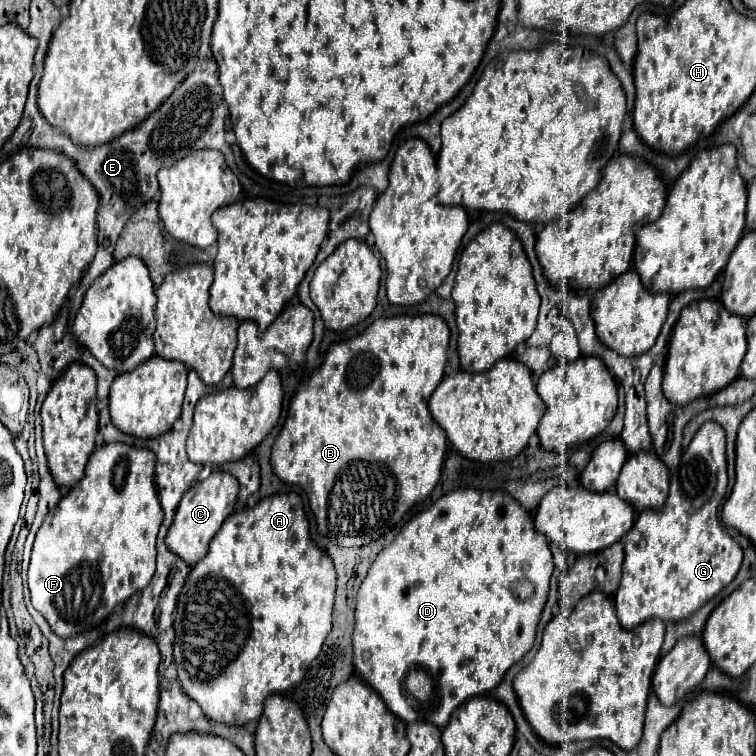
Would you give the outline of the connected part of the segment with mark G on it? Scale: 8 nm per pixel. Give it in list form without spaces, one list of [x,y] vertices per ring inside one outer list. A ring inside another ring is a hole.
[[[714,421],[704,423],[696,431],[688,449],[682,453],[678,469],[670,475],[670,491],[662,509],[646,509],[644,513],[640,513],[636,525],[622,537],[626,561],[622,583],[614,595],[614,603],[620,625],[624,629],[636,629],[652,617],[658,617],[662,621],[688,619],[736,577],[742,563],[742,549],[718,523],[718,507],[726,495],[728,485],[724,449],[724,429],[720,429],[720,425],[716,425]]]

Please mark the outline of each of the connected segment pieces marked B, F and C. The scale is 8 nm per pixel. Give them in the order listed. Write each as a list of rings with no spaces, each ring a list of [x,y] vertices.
[[[418,315],[418,317],[384,317],[384,319],[376,319],[362,335],[344,341],[344,343],[334,343],[326,357],[322,367],[318,369],[318,373],[314,373],[310,377],[308,383],[300,385],[296,395],[290,401],[290,411],[288,417],[284,421],[284,427],[280,431],[280,435],[276,437],[274,445],[272,445],[272,467],[274,473],[284,481],[284,483],[292,483],[292,485],[300,485],[306,495],[310,497],[310,509],[318,521],[318,533],[330,537],[332,541],[336,541],[338,545],[344,547],[362,547],[368,545],[376,539],[380,539],[384,533],[388,533],[402,517],[404,513],[424,501],[432,489],[436,487],[438,479],[440,479],[440,471],[442,471],[442,463],[444,463],[444,451],[446,451],[446,437],[444,431],[436,425],[436,421],[432,421],[430,413],[428,413],[428,397],[432,395],[432,391],[436,389],[436,385],[442,381],[444,375],[444,365],[446,365],[446,351],[448,351],[448,339],[450,339],[450,329],[446,325],[446,321],[438,315]]]
[[[106,443],[104,447],[96,449],[90,455],[84,479],[80,483],[76,483],[66,497],[62,497],[62,501],[46,515],[40,531],[36,533],[32,557],[30,557],[30,567],[28,567],[28,587],[32,593],[32,605],[50,623],[52,631],[58,637],[66,639],[66,637],[72,637],[76,633],[84,633],[84,631],[94,629],[96,625],[100,625],[106,617],[110,617],[114,613],[116,605],[126,603],[128,597],[142,591],[150,583],[154,569],[156,569],[156,535],[158,535],[158,527],[162,523],[162,517],[164,517],[164,511],[160,509],[160,501],[158,501],[158,493],[156,493],[156,485],[154,485],[154,453],[152,451],[136,449],[136,447],[130,447],[126,443]]]
[[[214,471],[208,479],[192,485],[188,493],[184,493],[174,521],[166,533],[166,545],[172,553],[184,559],[190,567],[196,565],[208,553],[208,543],[224,523],[224,519],[234,511],[234,503],[238,497],[238,479],[224,471]]]

